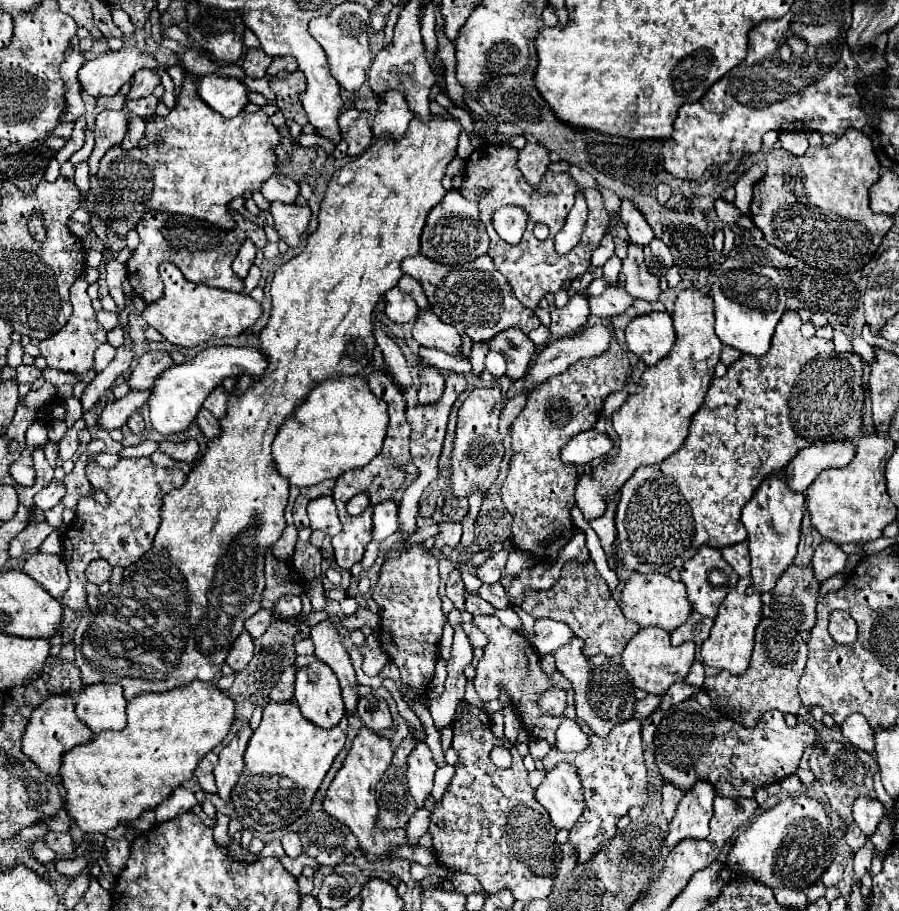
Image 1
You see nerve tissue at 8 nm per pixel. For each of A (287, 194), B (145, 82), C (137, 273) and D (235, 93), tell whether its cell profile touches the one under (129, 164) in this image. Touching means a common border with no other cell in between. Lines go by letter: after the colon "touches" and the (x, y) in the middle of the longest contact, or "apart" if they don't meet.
A: touches (265, 181)
B: apart
C: touches (183, 215)
D: touches (212, 107)

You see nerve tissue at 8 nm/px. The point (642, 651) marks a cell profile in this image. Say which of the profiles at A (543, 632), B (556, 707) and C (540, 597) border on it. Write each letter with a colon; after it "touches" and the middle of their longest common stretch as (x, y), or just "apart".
A: apart
B: apart
C: touches (629, 640)

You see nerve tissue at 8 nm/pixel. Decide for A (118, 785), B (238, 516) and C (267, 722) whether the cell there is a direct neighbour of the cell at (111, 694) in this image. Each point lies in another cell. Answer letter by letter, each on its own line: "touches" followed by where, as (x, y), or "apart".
A: touches (116, 730)
B: touches (109, 682)
C: apart

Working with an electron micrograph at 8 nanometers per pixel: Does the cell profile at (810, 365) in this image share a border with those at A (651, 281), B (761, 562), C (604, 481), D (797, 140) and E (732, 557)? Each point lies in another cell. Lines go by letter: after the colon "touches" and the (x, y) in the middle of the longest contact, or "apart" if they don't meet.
A: apart
B: touches (750, 499)
C: touches (678, 449)
D: apart
E: touches (733, 544)

